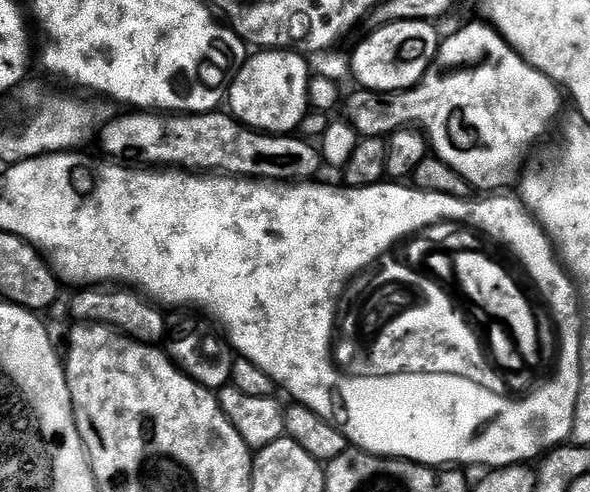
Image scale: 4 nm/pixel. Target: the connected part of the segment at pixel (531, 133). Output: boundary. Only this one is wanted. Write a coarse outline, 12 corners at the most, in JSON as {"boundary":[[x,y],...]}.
{"boundary":[[486,22],[428,67],[459,101],[435,154],[505,191],[558,118],[562,90]]}

